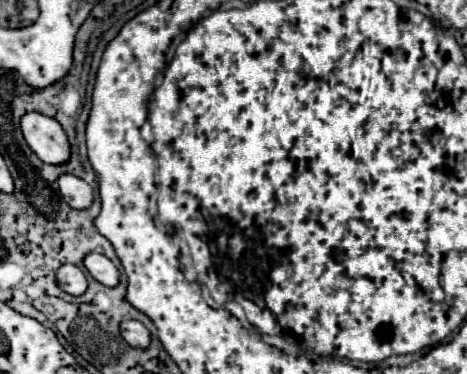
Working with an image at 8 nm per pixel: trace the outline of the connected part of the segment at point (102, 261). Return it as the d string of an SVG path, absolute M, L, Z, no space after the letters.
M98 252L86 254L84 266L100 284L104 284L104 286L116 286L118 284L118 270L104 254L98 254Z

